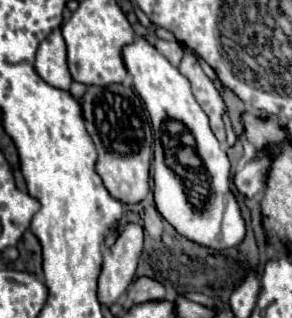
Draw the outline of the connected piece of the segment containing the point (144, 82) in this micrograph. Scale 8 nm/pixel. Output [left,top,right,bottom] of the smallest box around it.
[123,37,247,249]

